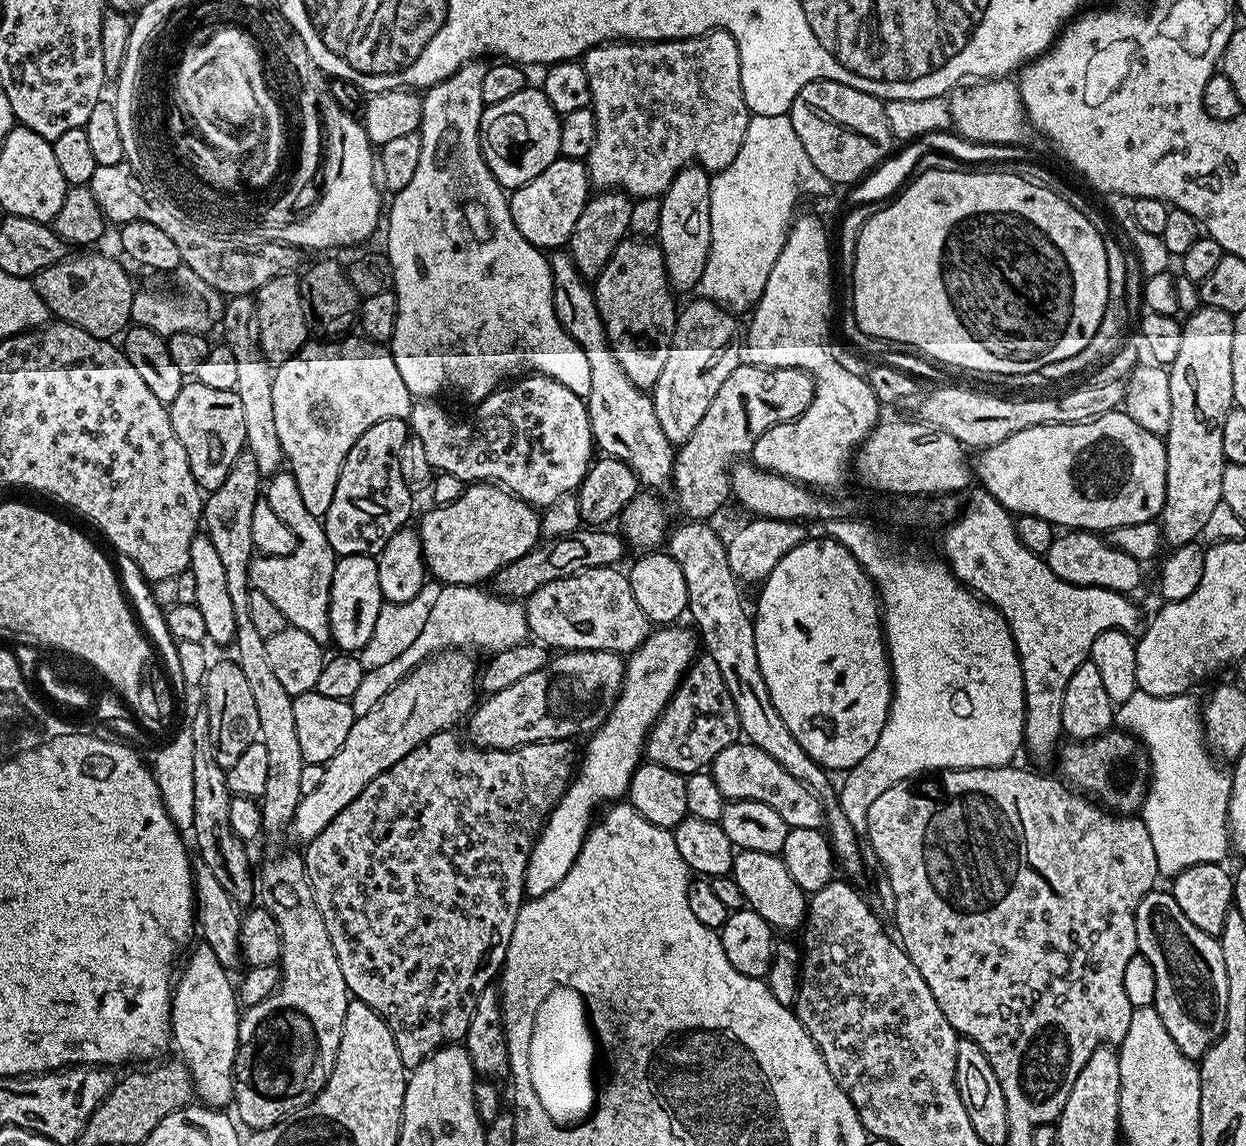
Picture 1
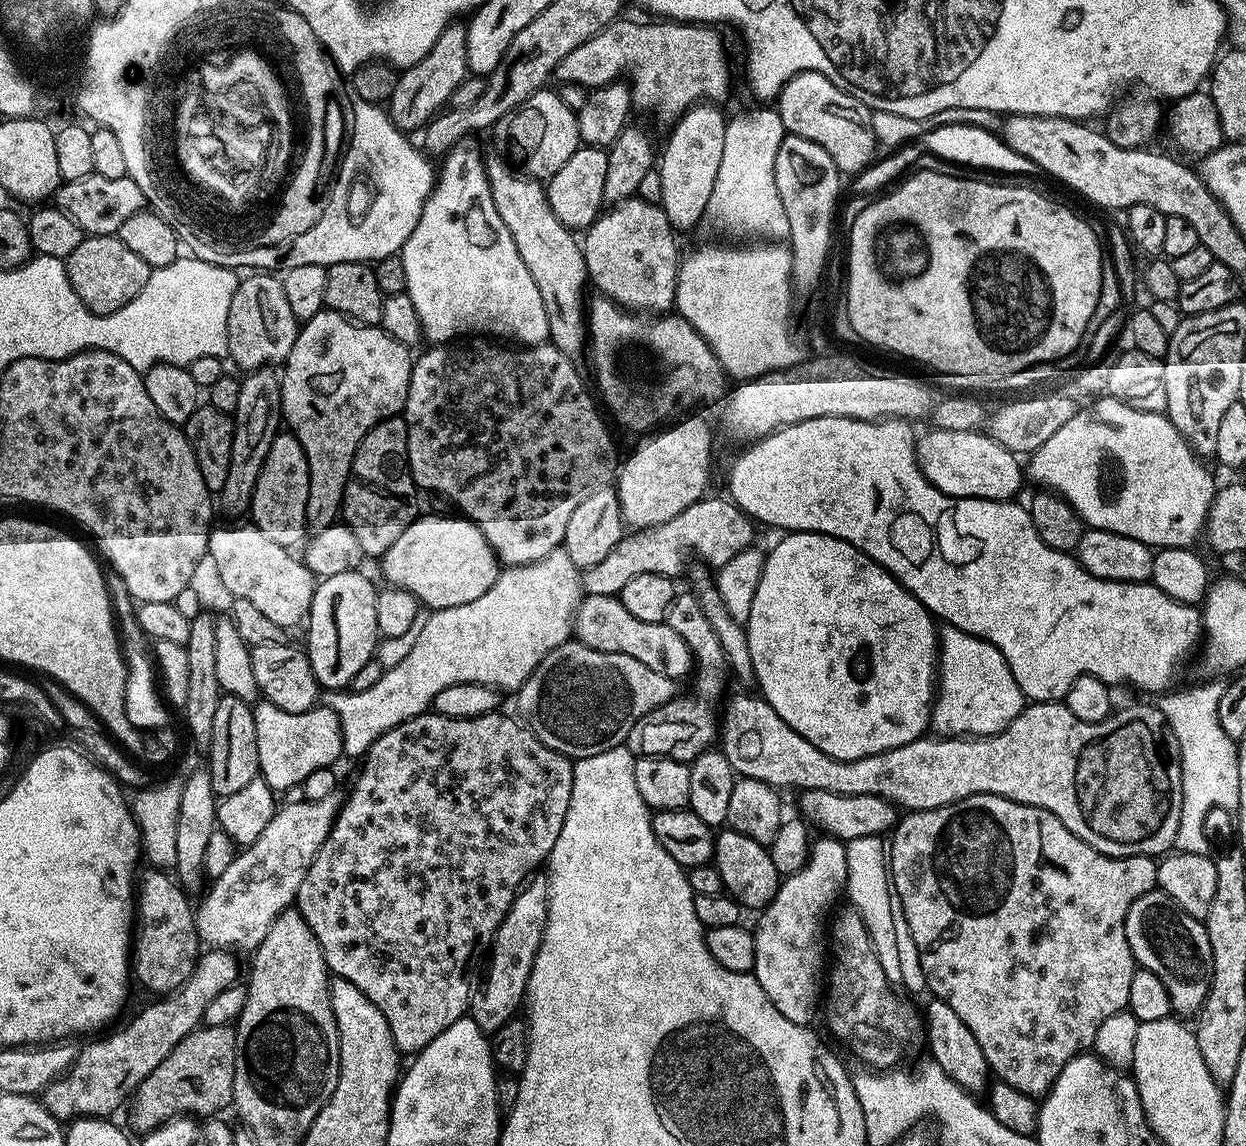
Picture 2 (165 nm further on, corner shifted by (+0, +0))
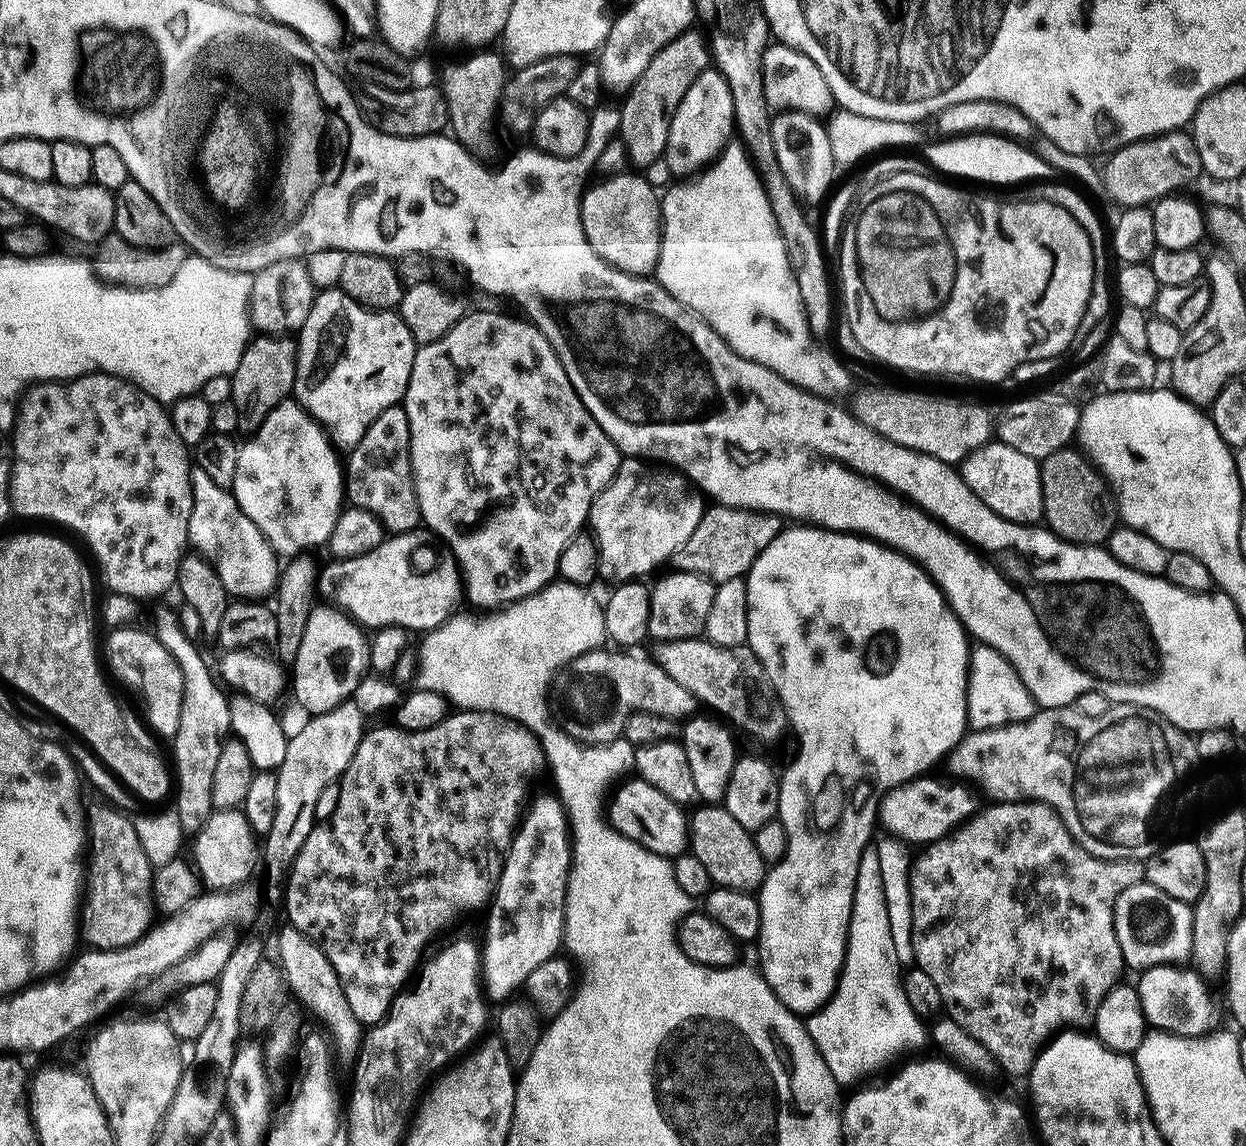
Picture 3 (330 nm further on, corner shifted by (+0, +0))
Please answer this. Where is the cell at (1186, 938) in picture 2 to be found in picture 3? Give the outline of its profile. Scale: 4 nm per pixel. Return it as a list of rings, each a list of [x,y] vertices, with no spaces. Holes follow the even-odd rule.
[[[1147,882],[1122,890],[1114,906],[1114,930],[1129,969],[1155,968],[1158,964],[1176,966],[1192,954],[1192,908]]]

